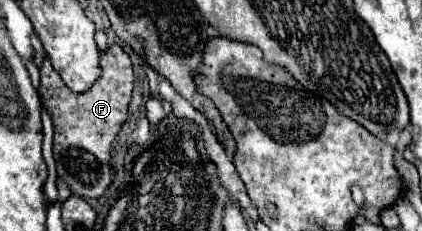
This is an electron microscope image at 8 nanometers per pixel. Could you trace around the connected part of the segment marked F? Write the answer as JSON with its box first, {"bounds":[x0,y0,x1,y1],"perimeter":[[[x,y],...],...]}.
{"bounds":[38,44,134,198],"perimeter":[[[110,44],[106,52],[100,52],[100,68],[100,78],[86,92],[78,94],[62,82],[60,74],[50,64],[50,58],[44,56],[38,88],[42,106],[52,116],[54,124],[52,156],[56,160],[58,178],[70,186],[72,194],[90,198],[102,196],[106,186],[112,182],[110,144],[126,120],[134,84],[130,56],[118,44]]]}

